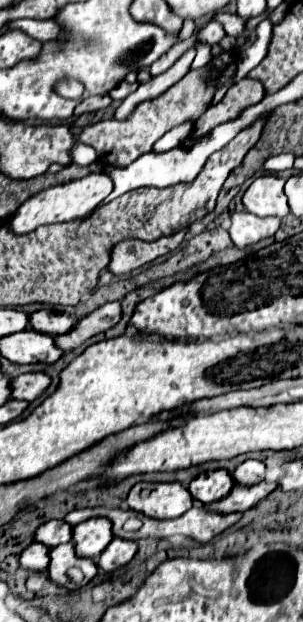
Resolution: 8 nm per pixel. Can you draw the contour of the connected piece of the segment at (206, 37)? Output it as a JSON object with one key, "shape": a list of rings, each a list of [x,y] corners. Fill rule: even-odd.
{"shape":[[[210,21],[206,27],[202,27],[202,31],[200,31],[198,37],[200,37],[202,41],[214,45],[214,43],[220,43],[220,39],[222,39],[224,35],[226,35],[226,33],[224,33],[222,25],[220,25],[218,21]]]}

